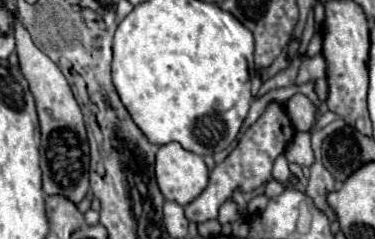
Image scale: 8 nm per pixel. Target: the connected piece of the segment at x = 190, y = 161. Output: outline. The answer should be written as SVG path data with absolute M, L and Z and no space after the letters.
M170 142L156 154L156 182L166 200L186 206L206 188L208 168L202 156Z

